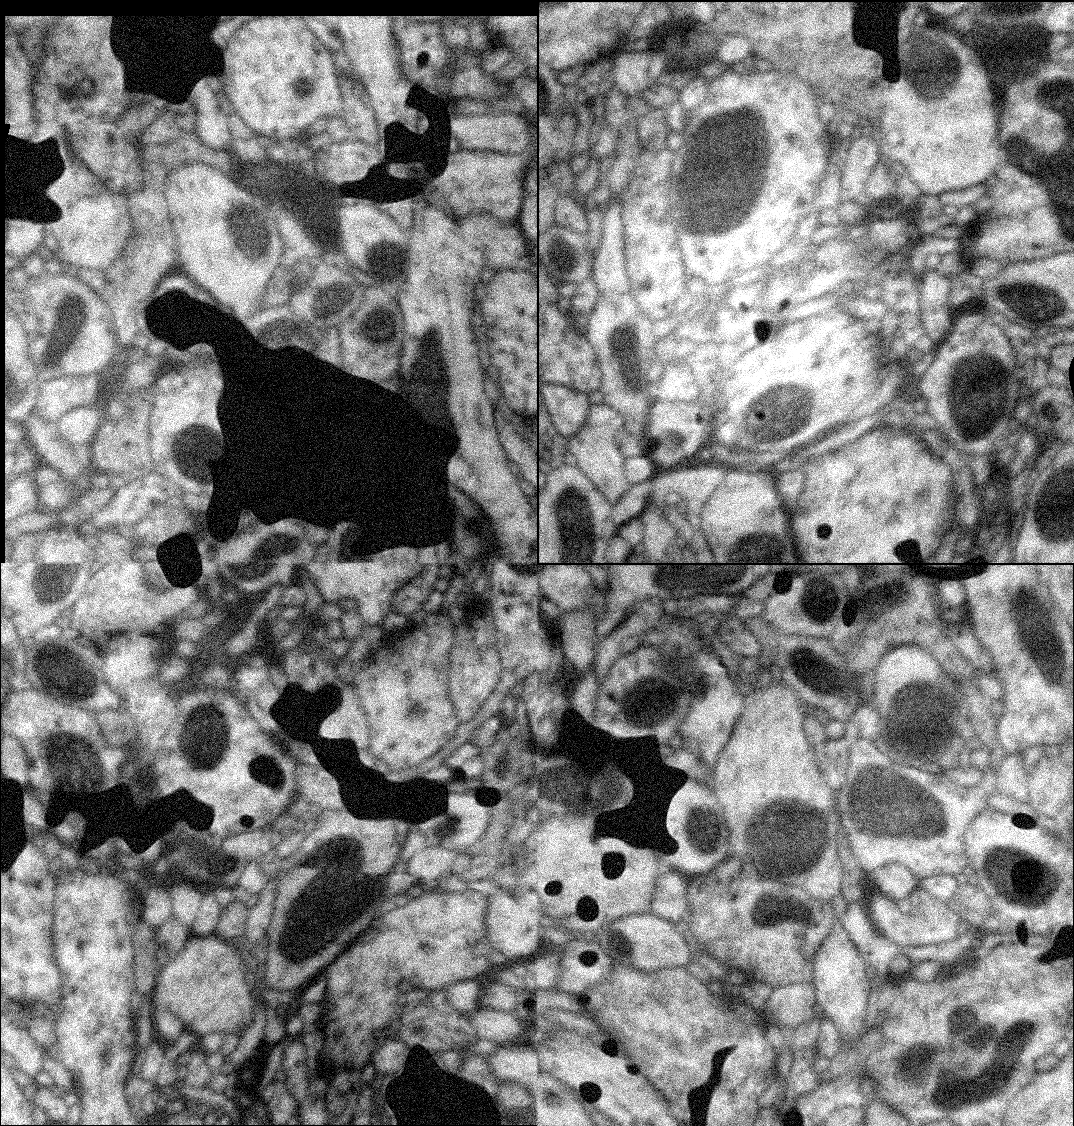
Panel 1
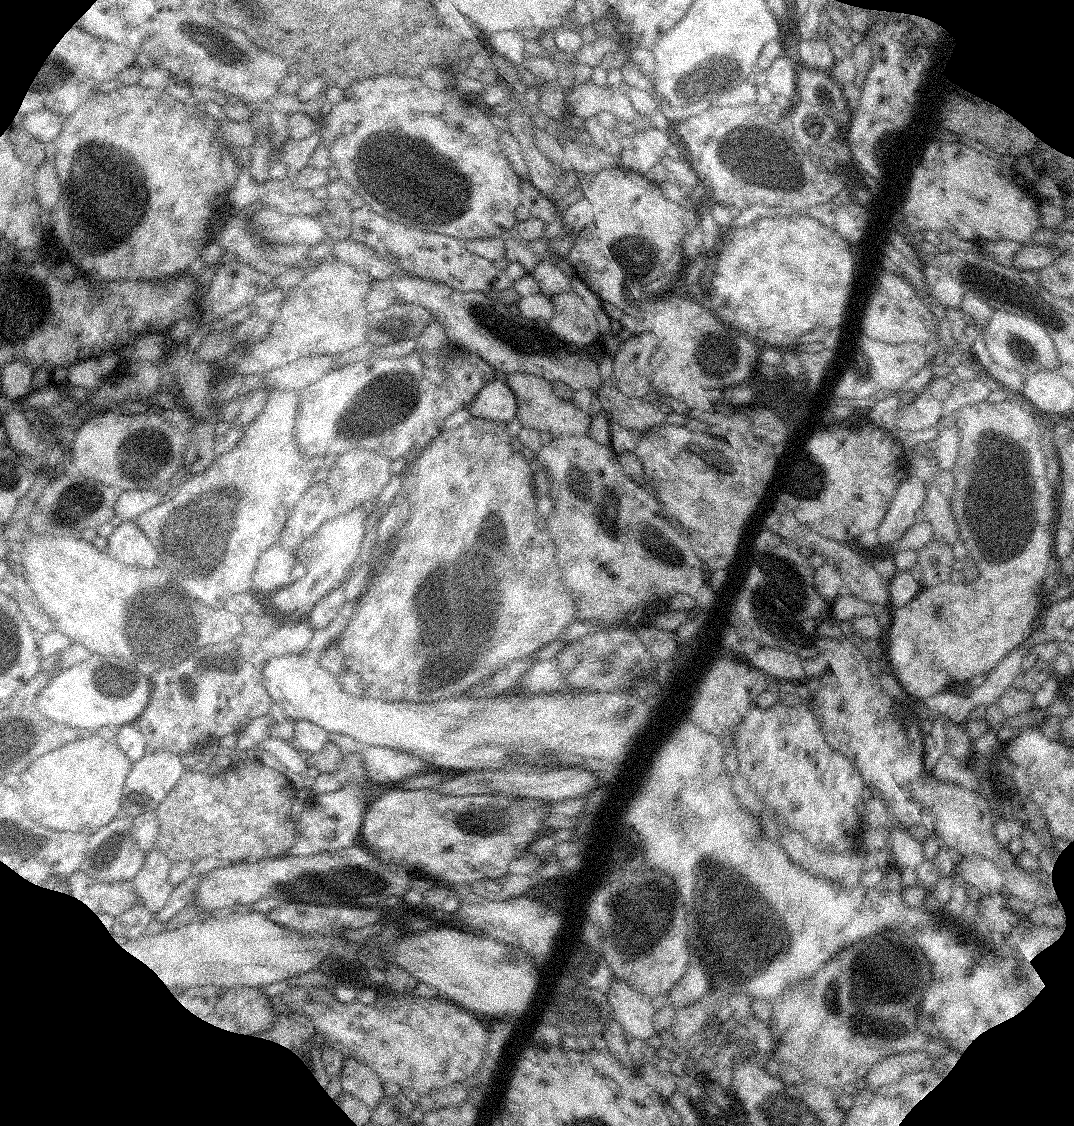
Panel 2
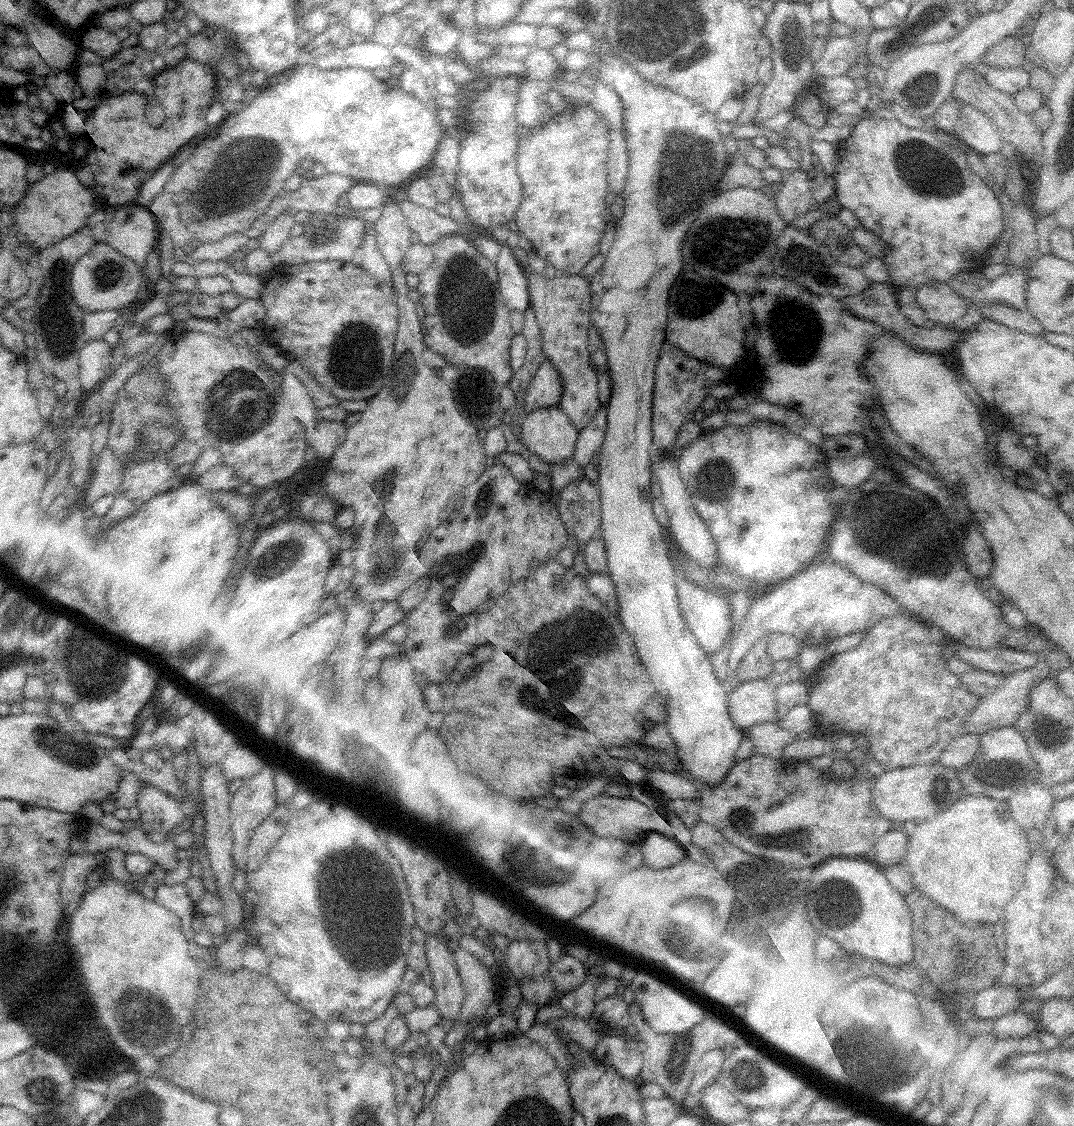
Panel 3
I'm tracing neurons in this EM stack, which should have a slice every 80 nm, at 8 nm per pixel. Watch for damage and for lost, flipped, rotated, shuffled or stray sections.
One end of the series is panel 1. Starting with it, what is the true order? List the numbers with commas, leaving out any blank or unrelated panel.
1, 2, 3

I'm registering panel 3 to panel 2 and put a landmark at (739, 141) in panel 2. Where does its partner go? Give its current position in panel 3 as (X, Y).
(94, 680)

